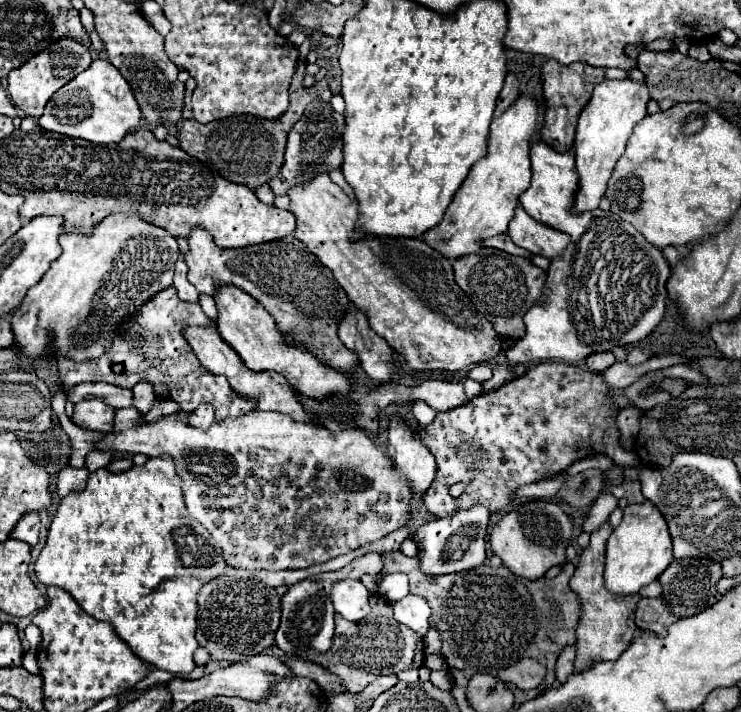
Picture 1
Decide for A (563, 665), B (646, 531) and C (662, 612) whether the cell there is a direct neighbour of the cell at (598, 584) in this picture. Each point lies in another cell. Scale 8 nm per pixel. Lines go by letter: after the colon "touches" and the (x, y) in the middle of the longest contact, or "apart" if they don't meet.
A: touches (574, 659)
B: touches (603, 571)
C: touches (634, 614)

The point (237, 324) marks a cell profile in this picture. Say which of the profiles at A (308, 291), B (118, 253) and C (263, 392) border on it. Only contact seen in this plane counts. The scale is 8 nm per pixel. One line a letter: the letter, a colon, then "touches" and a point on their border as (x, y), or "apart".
A: touches (250, 296)
B: apart
C: touches (251, 368)

